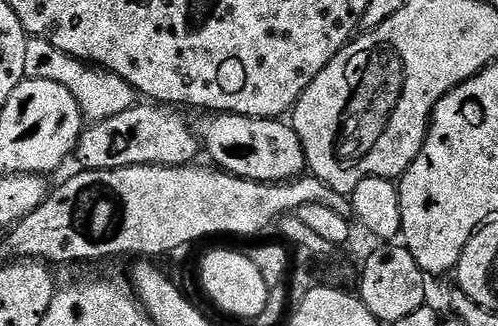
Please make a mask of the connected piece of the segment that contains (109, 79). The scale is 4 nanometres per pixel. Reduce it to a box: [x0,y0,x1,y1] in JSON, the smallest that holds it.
[24,36,140,124]

